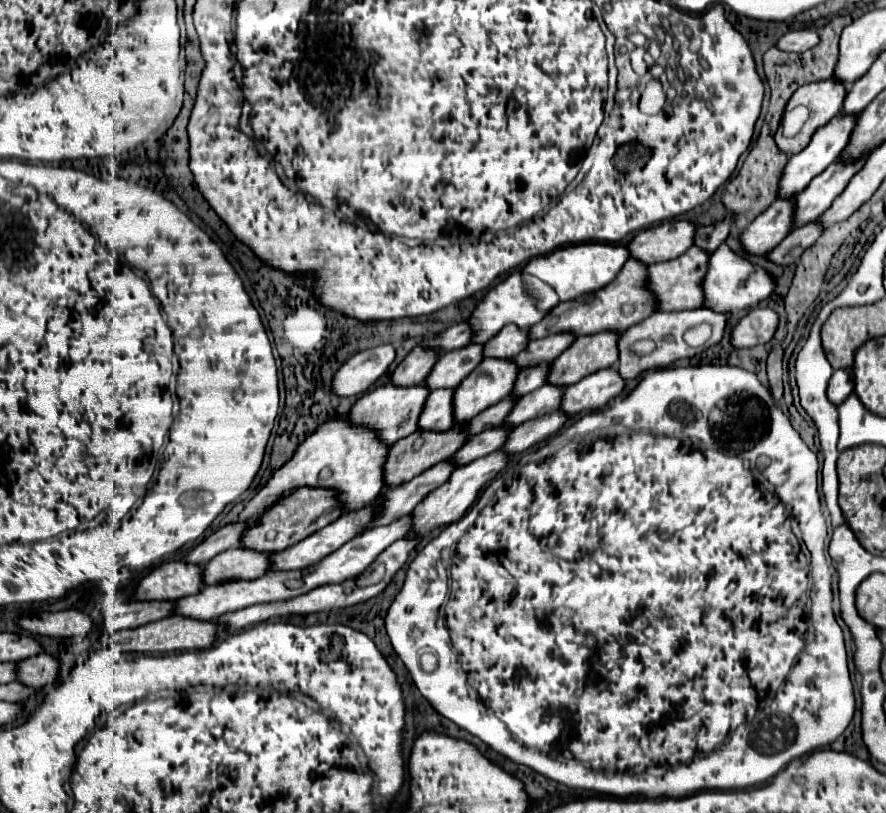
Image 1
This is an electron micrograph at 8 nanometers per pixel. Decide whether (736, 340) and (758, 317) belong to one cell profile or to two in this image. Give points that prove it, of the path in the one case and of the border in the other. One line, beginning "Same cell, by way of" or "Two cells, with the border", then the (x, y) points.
Same cell, by way of (746, 325)

